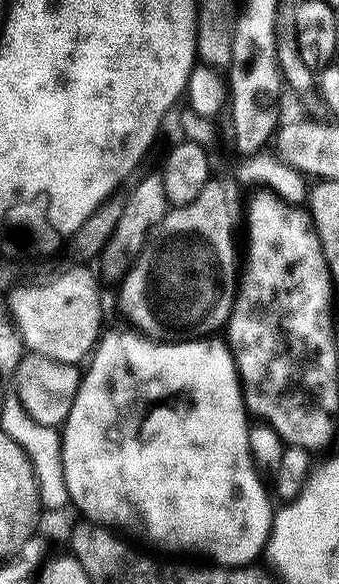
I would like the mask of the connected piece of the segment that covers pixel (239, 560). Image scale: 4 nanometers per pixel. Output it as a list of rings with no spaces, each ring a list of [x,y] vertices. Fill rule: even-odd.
[[[134,331],[128,333],[108,333],[101,336],[90,360],[88,370],[83,370],[78,395],[70,415],[62,426],[64,443],[64,478],[71,504],[77,505],[85,513],[89,522],[113,531],[119,531],[129,538],[137,537],[148,545],[157,545],[165,549],[165,554],[197,553],[200,557],[209,557],[209,562],[220,567],[248,567],[256,556],[265,552],[268,534],[272,531],[274,505],[268,502],[268,493],[264,490],[261,474],[252,462],[252,452],[248,442],[250,414],[244,408],[244,394],[240,392],[240,378],[231,350],[223,340],[193,339],[175,343],[161,343]]]

